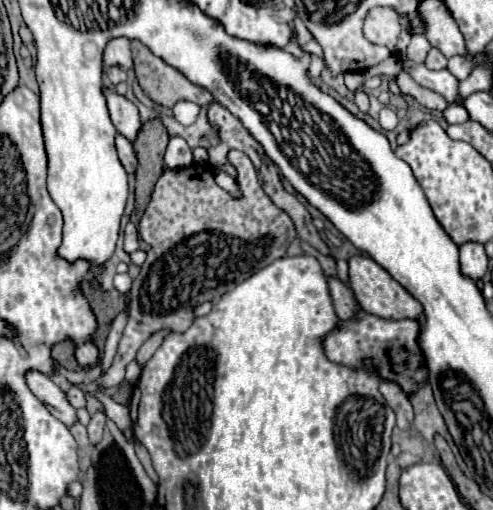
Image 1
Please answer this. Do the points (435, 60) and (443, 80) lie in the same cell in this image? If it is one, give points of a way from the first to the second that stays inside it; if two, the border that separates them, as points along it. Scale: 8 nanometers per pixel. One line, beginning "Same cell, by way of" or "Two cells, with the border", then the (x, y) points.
Two cells, with the border (424, 63), (425, 66), (427, 68), (430, 68), (431, 70), (439, 71), (447, 69)

